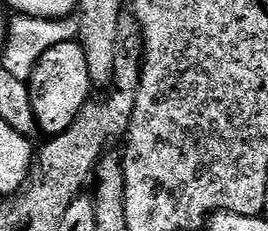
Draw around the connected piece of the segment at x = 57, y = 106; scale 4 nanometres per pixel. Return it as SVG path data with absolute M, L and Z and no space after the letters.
M77 41L53 45L41 61L33 69L29 80L33 117L38 130L50 137L63 133L73 125L73 117L81 113L81 109L92 98L93 88L89 77L89 65L85 61L85 49Z

